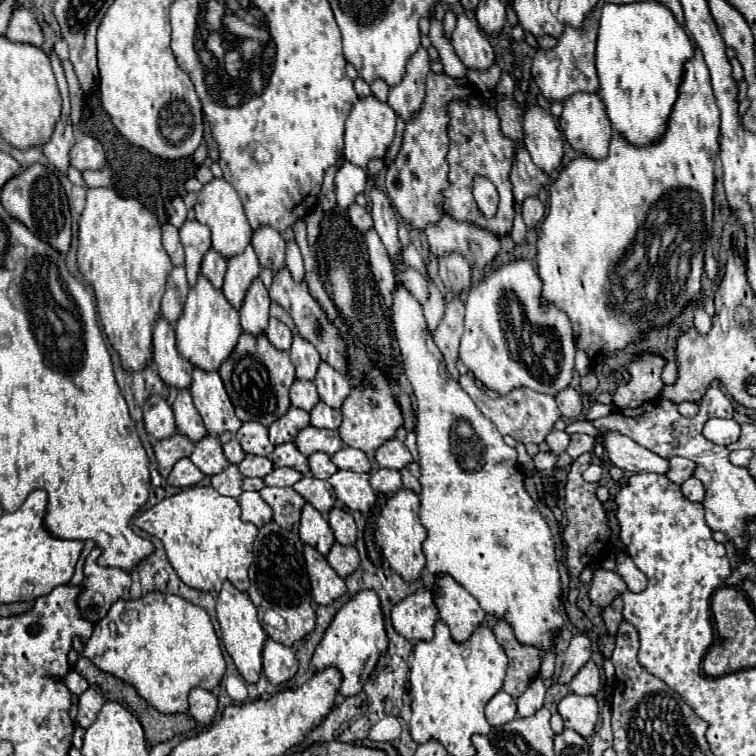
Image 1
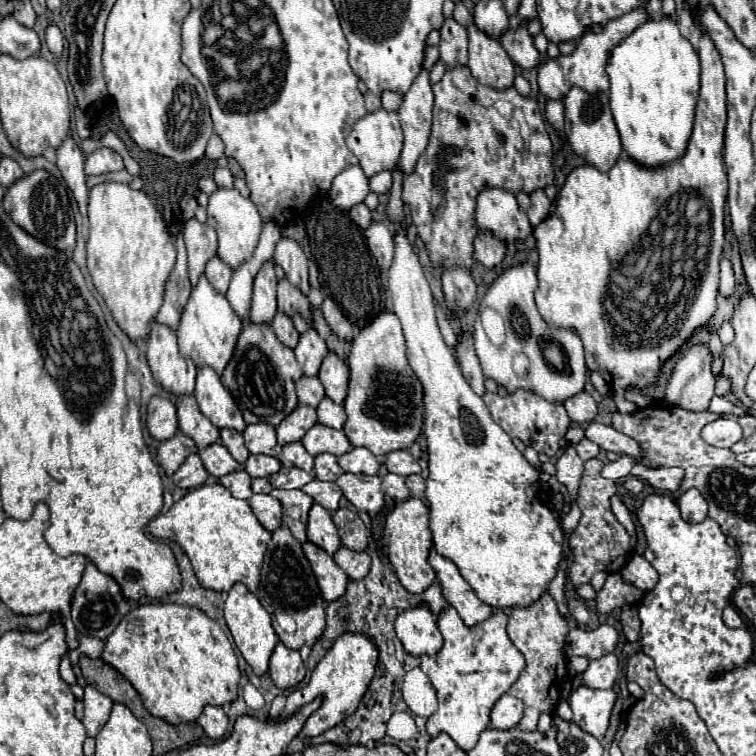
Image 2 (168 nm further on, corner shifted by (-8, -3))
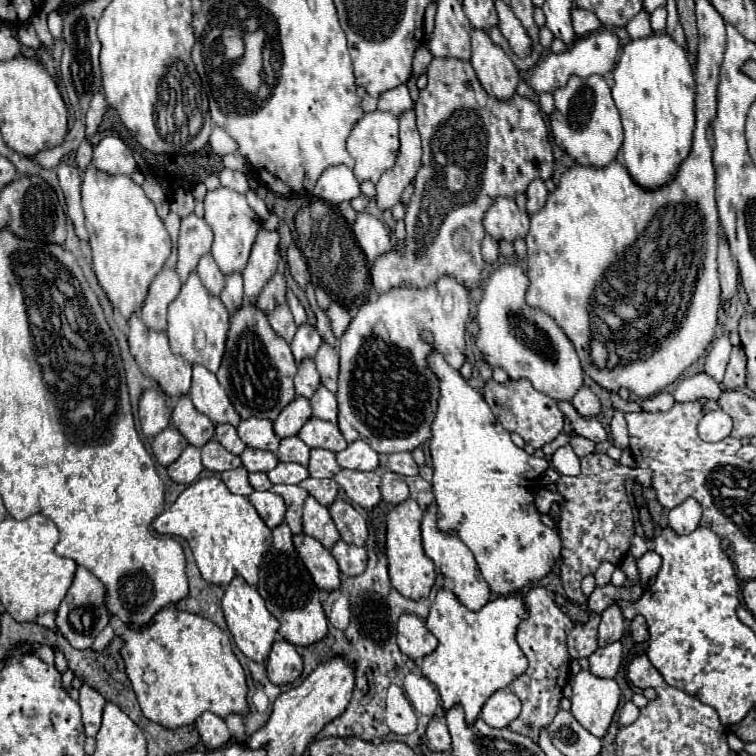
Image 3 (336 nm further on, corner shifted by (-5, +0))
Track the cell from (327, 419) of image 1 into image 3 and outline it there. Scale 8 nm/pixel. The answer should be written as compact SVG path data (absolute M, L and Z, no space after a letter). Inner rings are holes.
M320 385L316 389L316 393L310 397L310 403L312 403L312 415L314 417L336 423L338 405L336 405L336 395L332 391L328 391L324 385Z

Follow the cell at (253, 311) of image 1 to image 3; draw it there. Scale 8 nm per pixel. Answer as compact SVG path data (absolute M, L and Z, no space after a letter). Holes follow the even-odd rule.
M260 227L252 253L250 253L250 259L248 259L248 265L242 271L244 293L252 303L256 301L258 293L262 291L262 287L268 283L268 279L276 271L276 265L280 261L278 243L280 243L278 231L268 231L268 229Z

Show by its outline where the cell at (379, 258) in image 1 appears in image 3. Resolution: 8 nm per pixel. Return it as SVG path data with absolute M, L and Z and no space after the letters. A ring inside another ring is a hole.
M366 211L358 213L354 219L354 225L352 225L352 231L354 231L354 237L356 237L358 245L362 247L368 263L372 263L382 253L392 251L390 231L378 217L374 217Z

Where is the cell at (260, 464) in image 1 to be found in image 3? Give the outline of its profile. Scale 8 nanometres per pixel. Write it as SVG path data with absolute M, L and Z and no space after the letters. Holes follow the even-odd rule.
M246 447L246 451L240 455L244 467L254 473L254 471L272 471L276 465L278 465L278 459L274 453L270 451L262 451L262 449L252 449L252 447Z

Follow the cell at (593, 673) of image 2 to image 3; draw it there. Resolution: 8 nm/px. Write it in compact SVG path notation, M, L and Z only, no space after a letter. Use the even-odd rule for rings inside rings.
M614 641L606 647L598 647L590 655L590 671L602 678L615 678L623 660L623 648L620 641Z

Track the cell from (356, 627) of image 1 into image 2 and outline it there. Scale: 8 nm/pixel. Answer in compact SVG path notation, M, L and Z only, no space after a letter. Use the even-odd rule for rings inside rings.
M345 632L345 634L341 634L335 640L335 644L331 646L331 650L315 666L309 684L303 686L299 692L291 692L291 696L287 698L287 706L285 706L283 714L279 716L279 720L291 716L295 710L299 710L301 706L309 704L317 696L323 696L321 708L307 718L307 722L305 722L305 726L303 726L303 730L301 730L299 736L317 736L317 734L323 734L325 730L333 728L337 722L341 722L349 714L353 714L353 710L357 710L357 706L359 706L365 690L369 688L369 682L371 682L373 674L375 674L377 662L379 662L377 644L367 634L357 634L357 632Z

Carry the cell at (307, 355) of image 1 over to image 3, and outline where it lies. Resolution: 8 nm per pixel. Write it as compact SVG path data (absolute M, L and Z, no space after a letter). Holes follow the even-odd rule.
M310 323L300 325L294 339L292 339L292 343L290 343L296 363L300 363L306 357L314 357L320 345L322 345L322 337L318 335L316 327L310 325Z

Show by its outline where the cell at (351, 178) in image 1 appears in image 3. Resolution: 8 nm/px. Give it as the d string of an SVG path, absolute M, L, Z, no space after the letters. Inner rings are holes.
M334 165L328 167L320 179L316 181L312 195L328 201L328 203L342 203L342 201L350 201L354 197L360 195L360 183L356 181L354 173L350 167L346 165Z

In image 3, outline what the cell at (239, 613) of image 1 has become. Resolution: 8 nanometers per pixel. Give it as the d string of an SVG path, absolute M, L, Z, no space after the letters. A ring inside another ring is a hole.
M234 577L222 597L222 609L224 609L224 619L226 619L226 625L232 633L232 637L234 637L236 647L246 657L254 659L256 663L264 663L280 625L278 625L278 619L266 609L266 603L260 597L260 593L254 587L250 587L244 581L244 577Z

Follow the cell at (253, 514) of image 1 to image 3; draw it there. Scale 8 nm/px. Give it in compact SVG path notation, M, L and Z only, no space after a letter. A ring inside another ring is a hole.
M254 491L250 495L250 503L256 507L258 515L264 519L264 523L274 529L276 525L280 525L284 521L284 513L286 513L286 505L284 499L272 491Z

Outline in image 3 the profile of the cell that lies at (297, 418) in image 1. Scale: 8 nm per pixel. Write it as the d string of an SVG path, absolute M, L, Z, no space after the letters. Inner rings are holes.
M296 397L276 417L276 421L274 421L274 433L278 437L282 437L282 439L290 437L290 435L296 435L310 417L312 417L310 401L306 397Z

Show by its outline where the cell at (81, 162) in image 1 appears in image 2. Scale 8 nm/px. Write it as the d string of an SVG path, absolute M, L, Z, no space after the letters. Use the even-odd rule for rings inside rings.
M99 148L85 158L85 174L105 174L105 172L119 172L123 170L121 156L111 148Z

